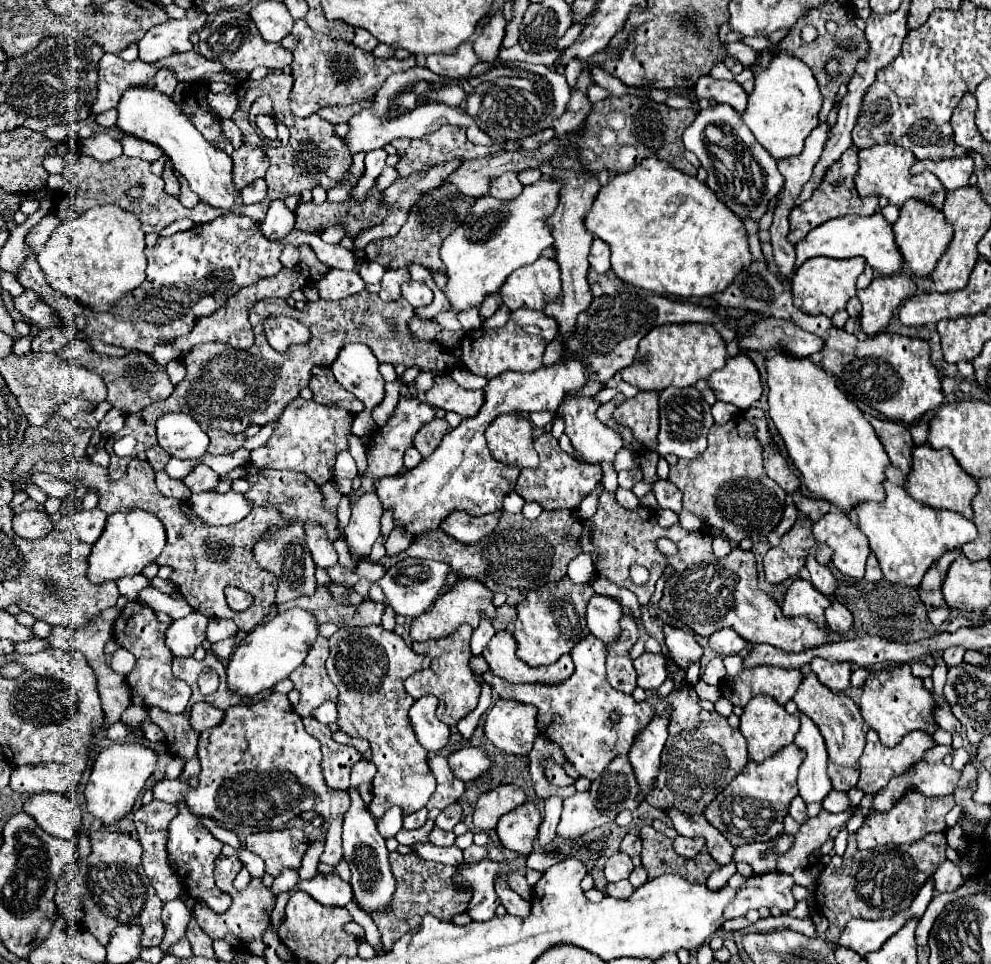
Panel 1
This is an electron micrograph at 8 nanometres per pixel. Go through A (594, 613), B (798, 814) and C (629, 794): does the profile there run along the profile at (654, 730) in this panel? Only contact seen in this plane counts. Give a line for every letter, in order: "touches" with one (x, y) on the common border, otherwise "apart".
A: apart
B: apart
C: touches (634, 775)

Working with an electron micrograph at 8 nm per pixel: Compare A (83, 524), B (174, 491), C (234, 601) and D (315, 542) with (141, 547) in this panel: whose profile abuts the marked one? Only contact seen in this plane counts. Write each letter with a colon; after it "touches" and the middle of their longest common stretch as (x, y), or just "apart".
A: touches (102, 531)
B: apart
C: apart
D: apart

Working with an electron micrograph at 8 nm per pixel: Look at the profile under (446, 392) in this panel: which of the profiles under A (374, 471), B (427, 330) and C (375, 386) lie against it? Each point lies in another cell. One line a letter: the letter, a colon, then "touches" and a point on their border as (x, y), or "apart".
A: touches (431, 405)
B: apart
C: apart

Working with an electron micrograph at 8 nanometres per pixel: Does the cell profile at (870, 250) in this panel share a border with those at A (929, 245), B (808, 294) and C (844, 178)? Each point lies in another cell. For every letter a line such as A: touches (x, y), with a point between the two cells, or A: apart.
A: touches (898, 245)
B: touches (833, 257)
C: touches (834, 218)

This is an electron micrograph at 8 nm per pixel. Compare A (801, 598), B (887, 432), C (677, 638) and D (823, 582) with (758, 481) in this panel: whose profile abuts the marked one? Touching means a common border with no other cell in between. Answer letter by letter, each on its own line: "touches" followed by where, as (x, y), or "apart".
A: apart
B: apart
C: apart
D: apart

